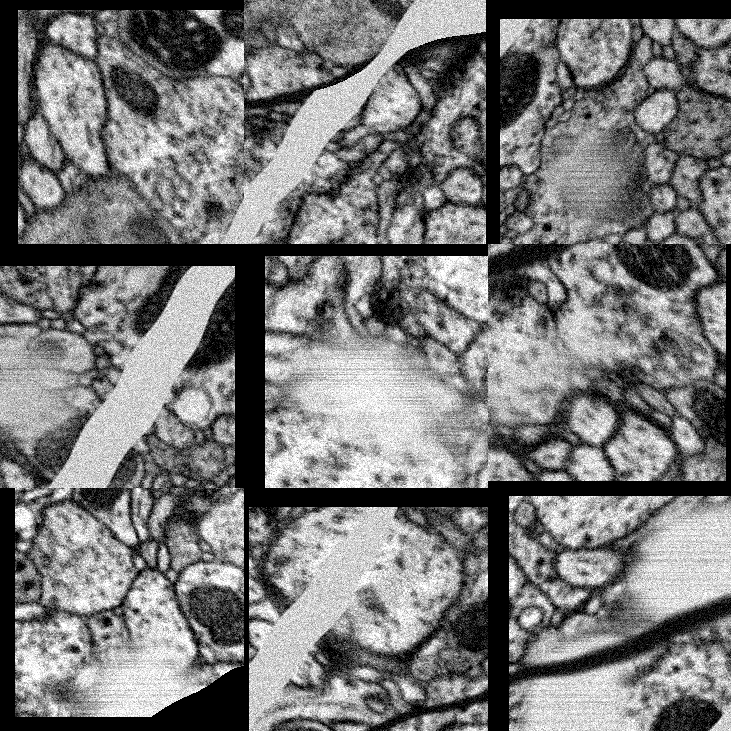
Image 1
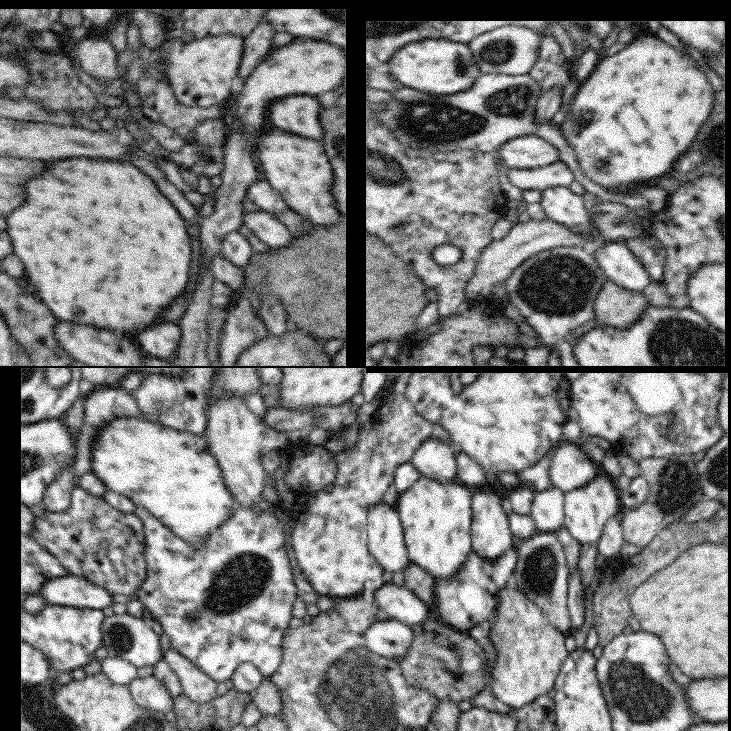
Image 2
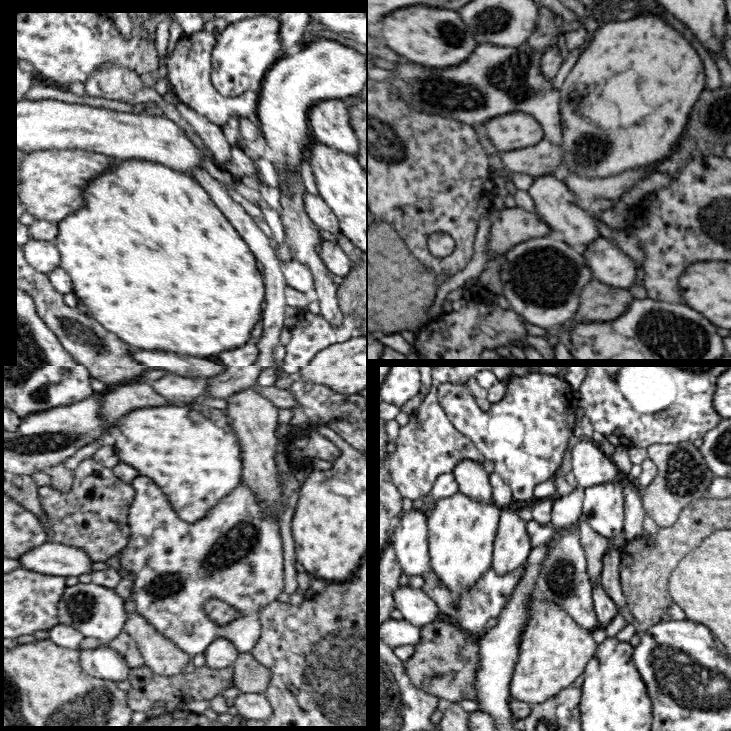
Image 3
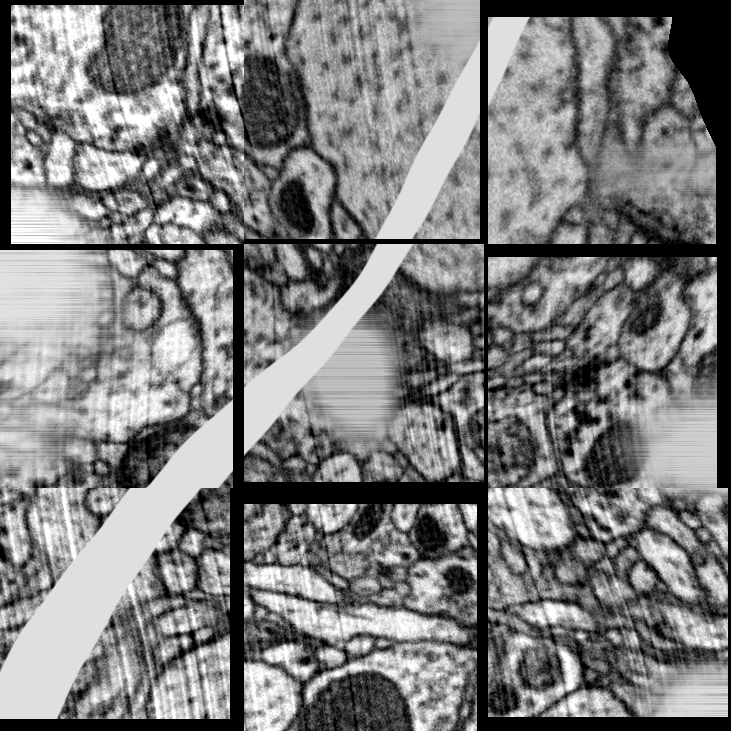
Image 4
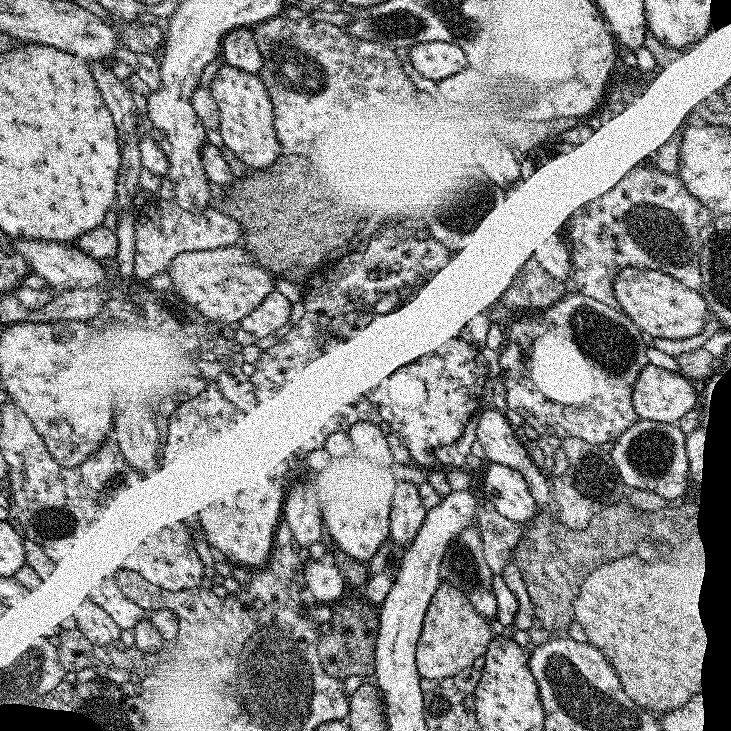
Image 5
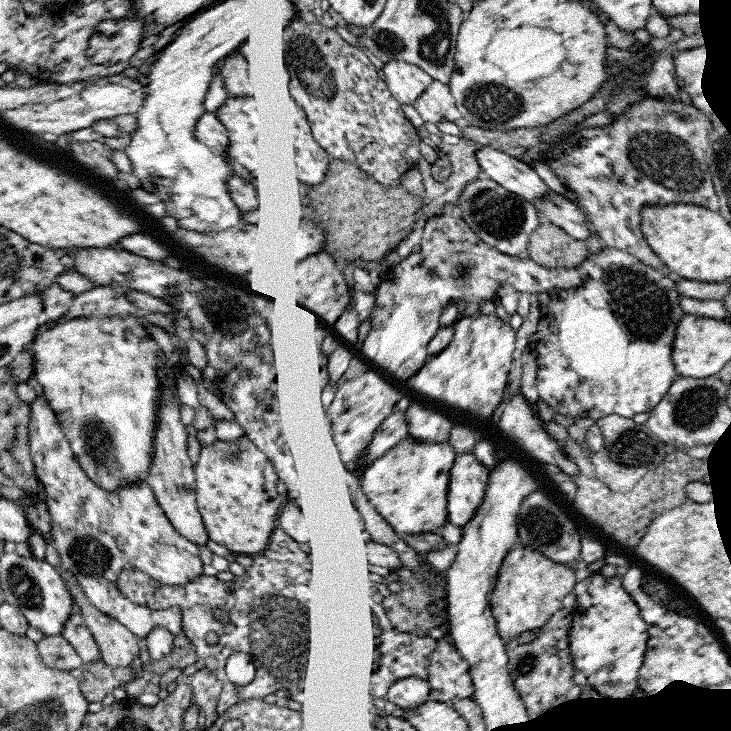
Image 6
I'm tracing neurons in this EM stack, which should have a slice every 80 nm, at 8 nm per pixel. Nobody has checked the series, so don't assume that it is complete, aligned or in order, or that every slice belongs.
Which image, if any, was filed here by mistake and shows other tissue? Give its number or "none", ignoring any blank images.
4

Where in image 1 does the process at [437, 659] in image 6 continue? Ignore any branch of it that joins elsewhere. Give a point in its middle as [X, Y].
[687, 171]

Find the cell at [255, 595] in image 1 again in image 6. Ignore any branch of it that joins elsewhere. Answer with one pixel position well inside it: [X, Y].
[403, 83]

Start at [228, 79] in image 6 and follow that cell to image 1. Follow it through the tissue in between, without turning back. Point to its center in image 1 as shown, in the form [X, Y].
[76, 32]

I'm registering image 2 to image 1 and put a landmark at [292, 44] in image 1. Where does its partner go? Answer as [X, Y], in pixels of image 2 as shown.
[280, 334]

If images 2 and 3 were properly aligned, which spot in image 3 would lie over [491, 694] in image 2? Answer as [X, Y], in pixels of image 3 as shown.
[498, 691]

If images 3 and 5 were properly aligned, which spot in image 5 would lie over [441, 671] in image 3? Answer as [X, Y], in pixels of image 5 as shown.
[348, 647]

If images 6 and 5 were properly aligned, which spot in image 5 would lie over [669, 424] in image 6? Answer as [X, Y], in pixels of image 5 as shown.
[627, 460]

